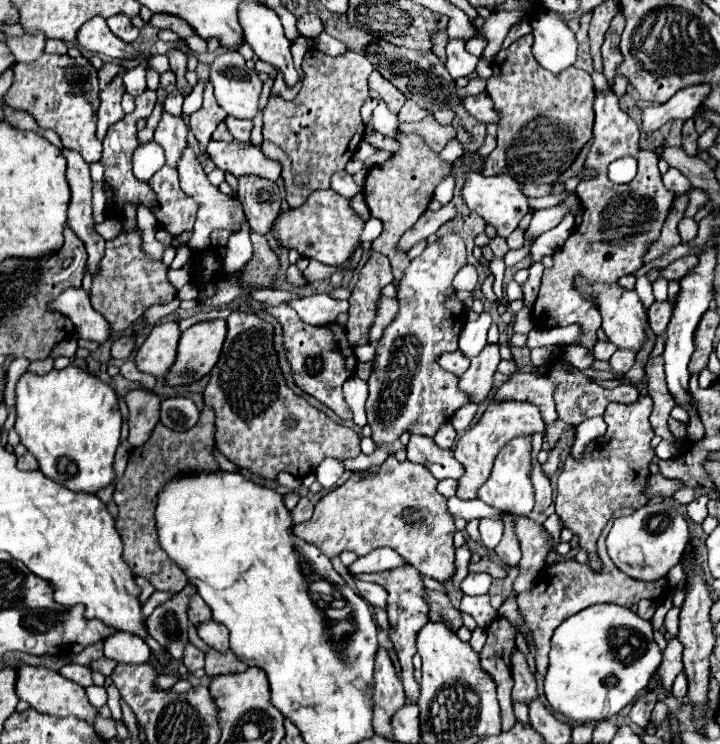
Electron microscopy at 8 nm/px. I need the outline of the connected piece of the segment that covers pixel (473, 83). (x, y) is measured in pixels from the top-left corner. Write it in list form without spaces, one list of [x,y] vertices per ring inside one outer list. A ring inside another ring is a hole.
[[[477,77],[474,79],[470,79],[467,86],[463,88],[457,88],[455,93],[460,99],[463,99],[467,96],[478,95],[485,91],[485,88],[486,80]]]

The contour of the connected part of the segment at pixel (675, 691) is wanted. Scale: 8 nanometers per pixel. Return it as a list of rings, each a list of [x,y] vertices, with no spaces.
[[[680,673],[680,675],[676,677],[676,681],[674,681],[674,685],[672,685],[672,695],[674,695],[676,699],[684,699],[684,695],[686,695],[686,691],[688,691],[688,681],[686,681],[686,677],[684,677],[684,673]]]

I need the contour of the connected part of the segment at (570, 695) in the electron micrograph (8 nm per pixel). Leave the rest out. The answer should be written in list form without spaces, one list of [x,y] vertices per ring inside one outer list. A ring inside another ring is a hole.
[[[592,605],[576,615],[568,617],[552,637],[550,667],[544,681],[544,693],[554,711],[566,715],[576,723],[598,723],[614,717],[620,709],[636,699],[636,695],[646,689],[650,677],[660,667],[662,651],[654,641],[652,621],[640,619],[628,607],[620,605]]]

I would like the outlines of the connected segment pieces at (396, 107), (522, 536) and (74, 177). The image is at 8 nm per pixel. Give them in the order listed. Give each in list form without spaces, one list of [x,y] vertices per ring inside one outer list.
[[[372,71],[372,73],[370,73],[368,85],[370,85],[370,89],[374,89],[374,91],[388,103],[388,109],[398,115],[398,111],[402,109],[406,97],[404,97],[388,79],[384,79],[378,71]]]
[[[526,517],[516,519],[516,535],[522,545],[522,559],[518,565],[520,575],[514,581],[514,591],[518,595],[524,591],[530,591],[536,585],[536,577],[542,571],[546,553],[552,549],[554,541],[542,525]]]
[[[62,151],[68,161],[68,183],[72,189],[72,201],[68,207],[68,225],[70,229],[84,241],[88,251],[88,265],[90,273],[98,273],[98,263],[104,257],[104,239],[94,229],[92,219],[92,179],[90,179],[90,167],[84,163],[82,155],[76,151]]]

